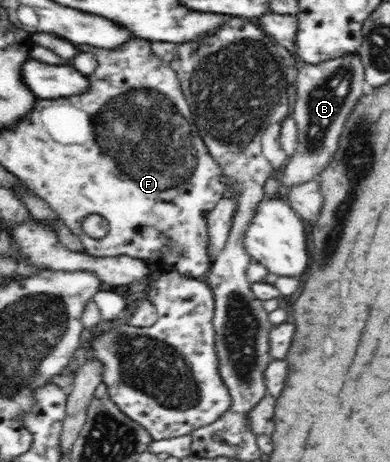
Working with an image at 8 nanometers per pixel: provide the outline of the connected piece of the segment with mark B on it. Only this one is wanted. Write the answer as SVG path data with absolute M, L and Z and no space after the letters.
M348 53L344 56L314 65L301 63L294 71L293 76L296 77L297 92L296 100L294 101L294 111L292 111L291 116L296 121L299 139L296 153L288 157L283 178L279 181L282 195L288 188L312 180L314 175L318 175L328 167L338 149L338 141L344 122L351 114L356 101L364 93L362 91L362 87L364 87L364 64L362 64L359 54Z

